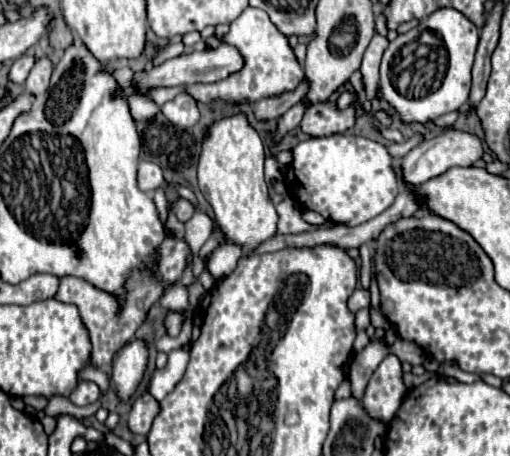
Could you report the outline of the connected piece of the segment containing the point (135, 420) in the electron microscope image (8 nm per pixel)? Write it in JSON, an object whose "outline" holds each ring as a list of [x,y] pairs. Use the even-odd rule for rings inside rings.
{"outline":[[[144,393],[130,407],[130,413],[128,413],[128,429],[132,433],[146,435],[150,431],[152,419],[158,415],[158,411],[160,411],[160,407],[158,407],[156,399],[150,393]]]}

